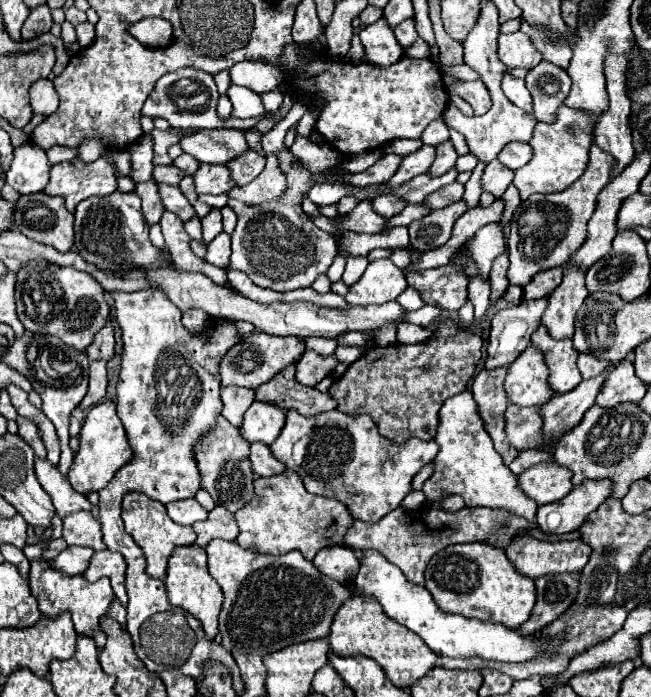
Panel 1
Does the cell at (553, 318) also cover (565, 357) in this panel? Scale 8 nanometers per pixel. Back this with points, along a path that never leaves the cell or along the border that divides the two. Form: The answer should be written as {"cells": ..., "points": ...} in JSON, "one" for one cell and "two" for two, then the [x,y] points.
{"cells":"two","points":[[541,325],[544,325],[548,329],[550,336],[552,336],[552,338],[555,338],[556,340],[573,339]]}

